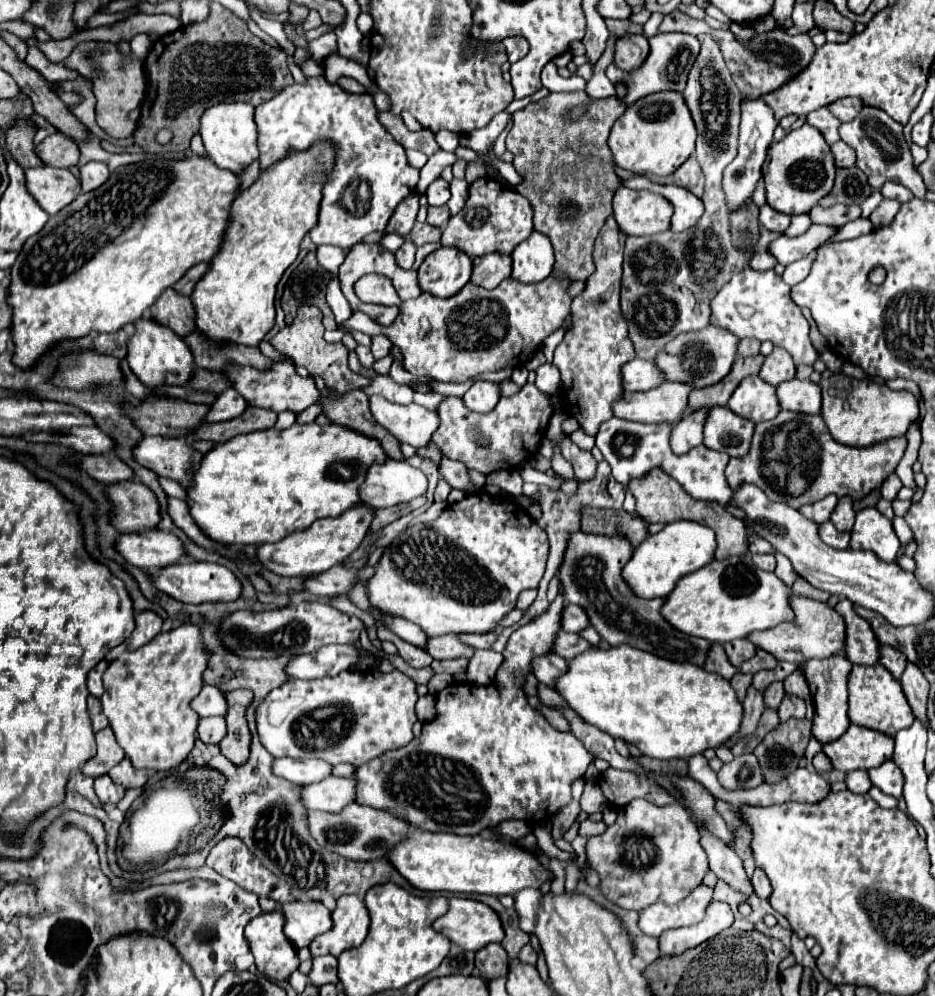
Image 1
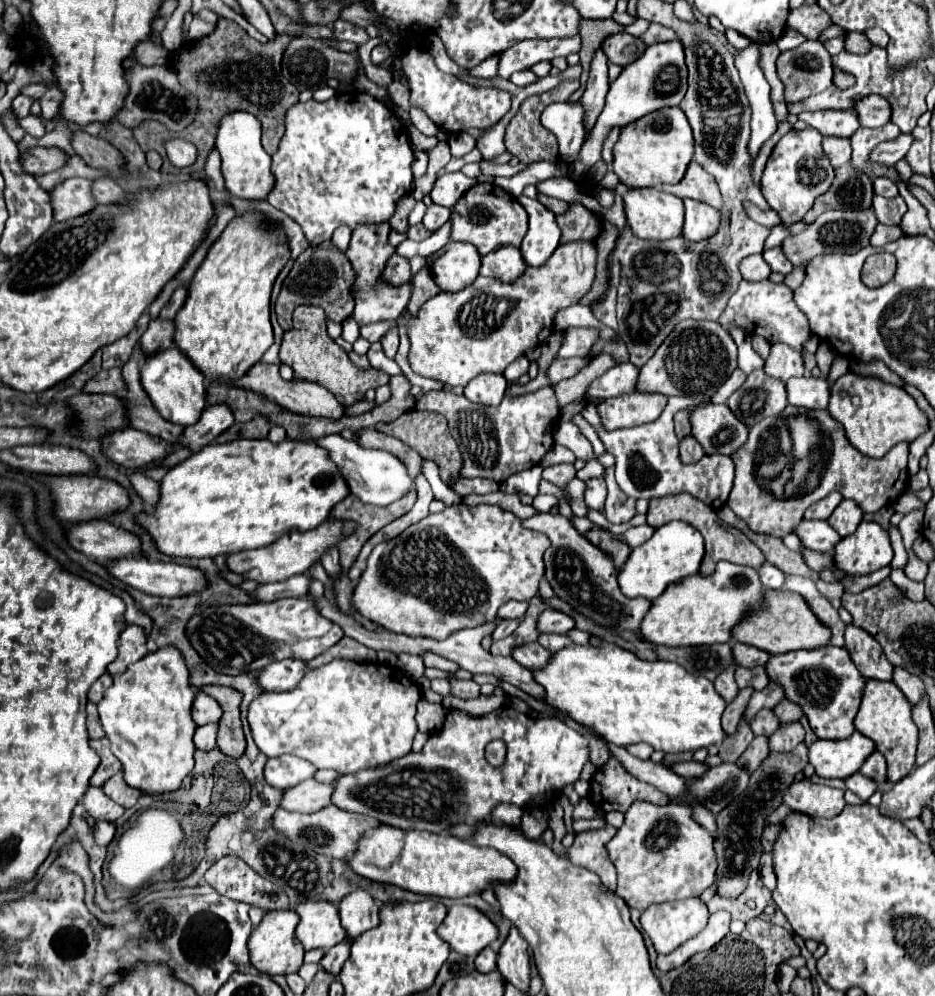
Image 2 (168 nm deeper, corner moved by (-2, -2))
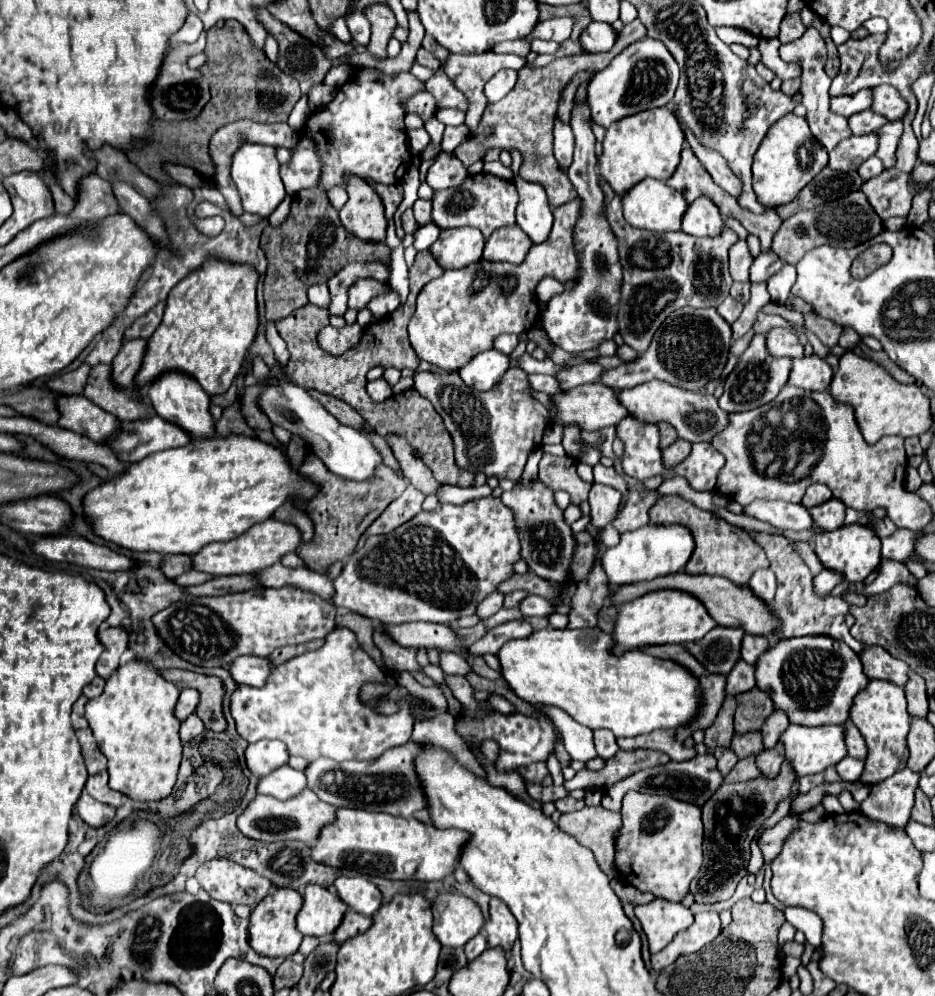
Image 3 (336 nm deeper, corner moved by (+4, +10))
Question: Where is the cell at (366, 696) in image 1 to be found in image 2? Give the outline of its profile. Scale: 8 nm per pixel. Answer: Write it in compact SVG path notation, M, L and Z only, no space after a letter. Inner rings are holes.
M334 658L332 662L328 662L326 666L320 666L318 670L312 670L312 672L306 672L306 676L300 680L298 688L294 690L288 690L288 692L262 692L250 706L248 706L248 714L246 714L246 720L250 724L250 730L252 730L252 738L256 742L256 746L260 748L260 752L264 752L266 756L282 756L282 754L294 754L294 756L300 756L308 762L312 762L316 768L330 768L330 770L346 770L346 772L360 772L360 770L366 770L366 768L376 768L376 766L382 766L382 764L388 764L390 760L396 760L404 754L408 754L412 750L412 740L418 732L416 728L416 722L414 722L414 714L416 714L416 704L418 700L422 698L420 694L420 686L410 680L406 674L402 674L398 668L390 668L390 666L384 666L384 664L378 664L378 662L372 662L372 664L362 664L362 662L350 662L350 660L344 660L344 658Z

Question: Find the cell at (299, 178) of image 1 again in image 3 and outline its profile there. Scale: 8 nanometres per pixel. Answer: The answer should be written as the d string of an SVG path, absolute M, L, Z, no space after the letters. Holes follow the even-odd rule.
M208 256L204 264L180 280L168 294L162 324L148 338L142 370L136 384L146 388L166 370L180 370L194 376L212 396L230 388L238 376L244 356L254 342L260 326L256 306L258 270L252 264L232 264Z

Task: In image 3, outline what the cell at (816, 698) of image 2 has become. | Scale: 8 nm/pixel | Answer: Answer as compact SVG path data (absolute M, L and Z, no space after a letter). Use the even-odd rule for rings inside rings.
M804 636L804 638L786 638L770 646L756 662L756 686L764 688L776 708L788 712L790 722L804 726L824 726L824 724L844 724L854 696L868 684L868 678L862 672L860 658L844 642L832 640L828 636Z

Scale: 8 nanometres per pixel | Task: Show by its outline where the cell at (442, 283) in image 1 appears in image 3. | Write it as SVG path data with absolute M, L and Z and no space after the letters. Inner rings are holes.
M452 228L442 230L436 244L430 246L430 252L444 270L458 270L478 262L484 244L484 236L474 228Z

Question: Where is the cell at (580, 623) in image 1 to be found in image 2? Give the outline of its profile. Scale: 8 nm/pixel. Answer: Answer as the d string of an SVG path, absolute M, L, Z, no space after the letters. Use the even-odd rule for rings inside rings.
M546 608L546 610L538 616L536 628L538 628L538 632L566 634L568 630L574 628L574 620L572 620L568 614L564 614L564 612L558 612L558 610Z

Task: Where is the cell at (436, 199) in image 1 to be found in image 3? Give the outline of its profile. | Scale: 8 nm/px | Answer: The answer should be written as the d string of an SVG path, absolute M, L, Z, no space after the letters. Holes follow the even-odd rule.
M440 152L440 156L436 158L436 162L430 166L426 174L426 182L434 192L438 192L438 190L460 186L466 176L468 176L466 168L460 164L460 160L456 160L454 154Z

